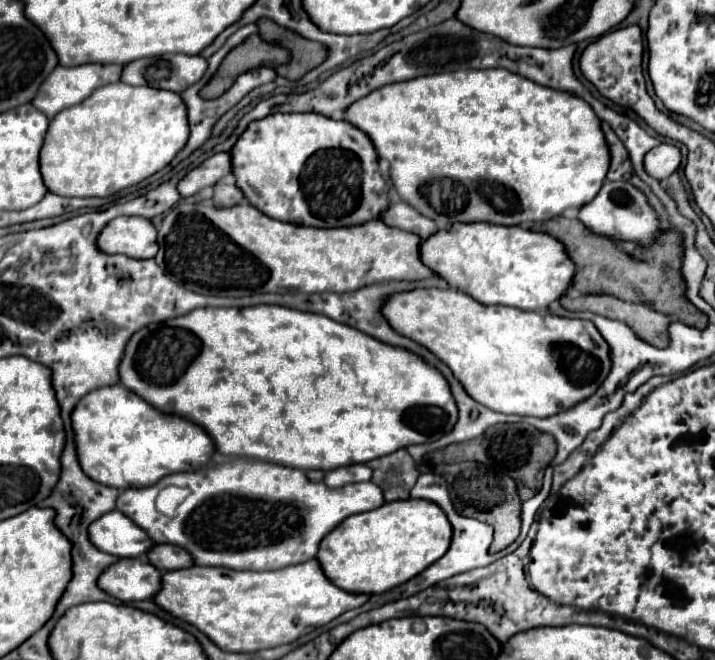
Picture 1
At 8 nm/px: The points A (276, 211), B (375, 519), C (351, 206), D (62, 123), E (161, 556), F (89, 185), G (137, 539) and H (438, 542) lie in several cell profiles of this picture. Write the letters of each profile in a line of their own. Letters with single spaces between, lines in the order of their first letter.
A C
B H
D F
E
G

